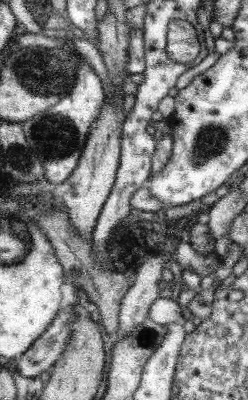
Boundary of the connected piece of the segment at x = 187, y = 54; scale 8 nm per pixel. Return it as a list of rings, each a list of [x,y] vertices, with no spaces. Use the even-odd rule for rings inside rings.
[[[183,19],[171,21],[166,38],[166,52],[177,64],[189,64],[201,53],[199,31]]]

